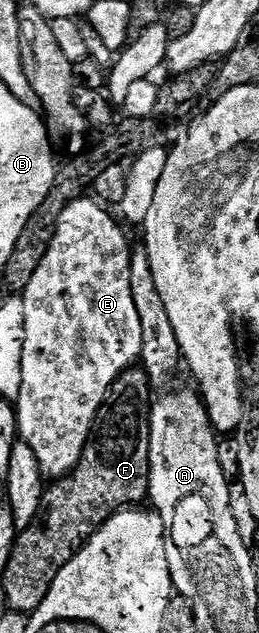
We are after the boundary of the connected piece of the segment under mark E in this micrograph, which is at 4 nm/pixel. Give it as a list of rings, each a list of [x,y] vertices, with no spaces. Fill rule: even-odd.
[[[80,198],[74,200],[69,206],[65,206],[65,210],[61,214],[61,218],[57,222],[57,234],[52,238],[51,244],[47,246],[47,253],[44,260],[40,262],[33,280],[29,283],[27,289],[21,293],[21,302],[25,306],[25,342],[21,350],[21,390],[19,391],[19,398],[17,401],[17,436],[22,443],[29,446],[29,450],[33,450],[33,454],[37,454],[37,466],[43,471],[44,477],[47,478],[62,478],[68,476],[77,466],[77,462],[81,458],[81,454],[87,445],[87,439],[91,437],[91,429],[95,427],[95,419],[99,413],[99,407],[105,402],[107,392],[113,386],[113,382],[117,382],[117,378],[125,371],[126,368],[132,367],[141,357],[141,317],[137,314],[137,305],[133,303],[133,290],[129,288],[129,266],[131,265],[131,253],[133,251],[132,245],[127,245],[127,236],[119,229],[120,221],[110,216],[108,209],[102,203],[96,202],[94,199]]]

